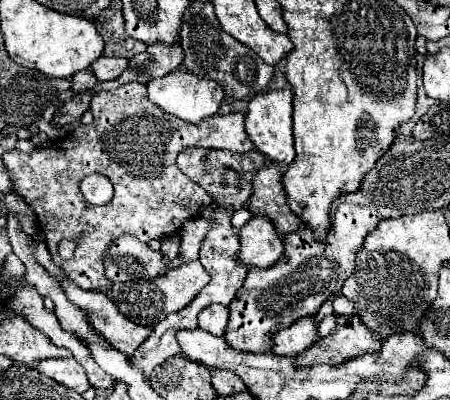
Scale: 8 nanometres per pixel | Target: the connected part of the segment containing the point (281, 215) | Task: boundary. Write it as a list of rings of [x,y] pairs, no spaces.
[[[275,163],[261,167],[253,177],[253,195],[247,203],[247,209],[253,215],[267,215],[279,235],[285,235],[289,231],[297,231],[301,227],[301,219],[289,211],[285,189],[281,187],[281,173],[283,169]]]

